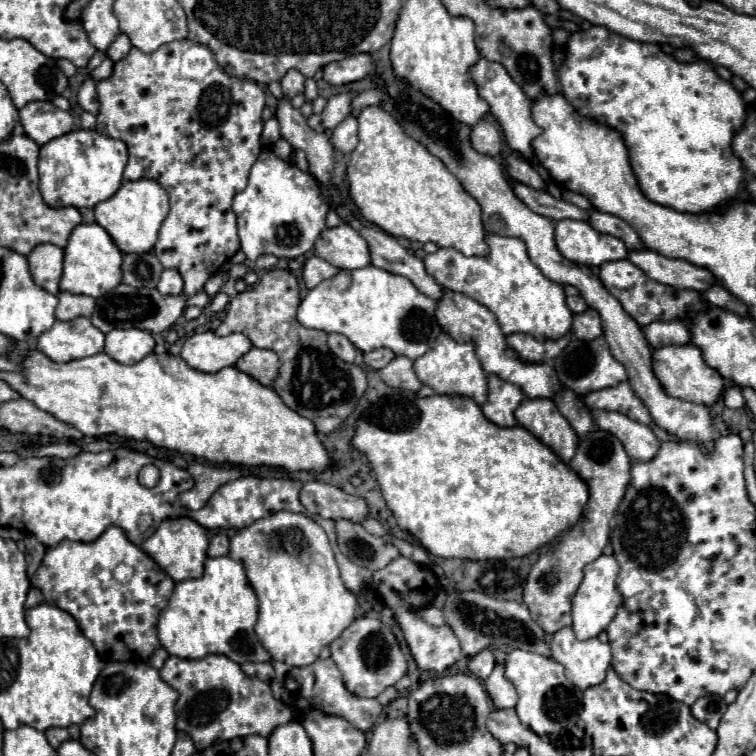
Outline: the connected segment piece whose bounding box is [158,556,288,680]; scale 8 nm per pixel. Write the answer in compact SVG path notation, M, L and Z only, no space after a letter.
M230 556L206 558L204 576L198 580L178 582L170 604L162 610L158 620L158 640L168 650L168 654L178 658L204 658L206 654L222 654L236 664L244 662L268 662L272 664L276 678L282 680L288 672L284 662L276 662L264 650L256 636L254 644L254 624L258 616L258 600L246 578L242 562Z

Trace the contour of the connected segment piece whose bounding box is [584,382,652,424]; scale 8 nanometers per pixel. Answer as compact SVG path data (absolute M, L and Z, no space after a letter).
M622 382L614 388L604 388L604 390L596 390L584 396L584 402L588 408L596 408L596 410L614 410L620 414L626 414L628 418L640 422L640 424L650 424L650 412L646 410L646 406L642 404L642 400L634 394L634 390L630 388L628 382Z

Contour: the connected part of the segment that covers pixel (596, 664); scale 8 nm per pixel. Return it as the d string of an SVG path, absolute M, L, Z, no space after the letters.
M570 626L560 628L554 634L550 650L552 658L564 666L568 680L572 680L580 690L600 684L606 678L612 660L608 644L602 644L598 638L580 642Z

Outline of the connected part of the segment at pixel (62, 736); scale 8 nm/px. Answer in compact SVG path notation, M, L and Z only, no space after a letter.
M48 728L48 730L46 730L46 738L48 738L48 742L52 744L52 748L58 748L64 740L70 738L70 734L68 734L66 728Z

